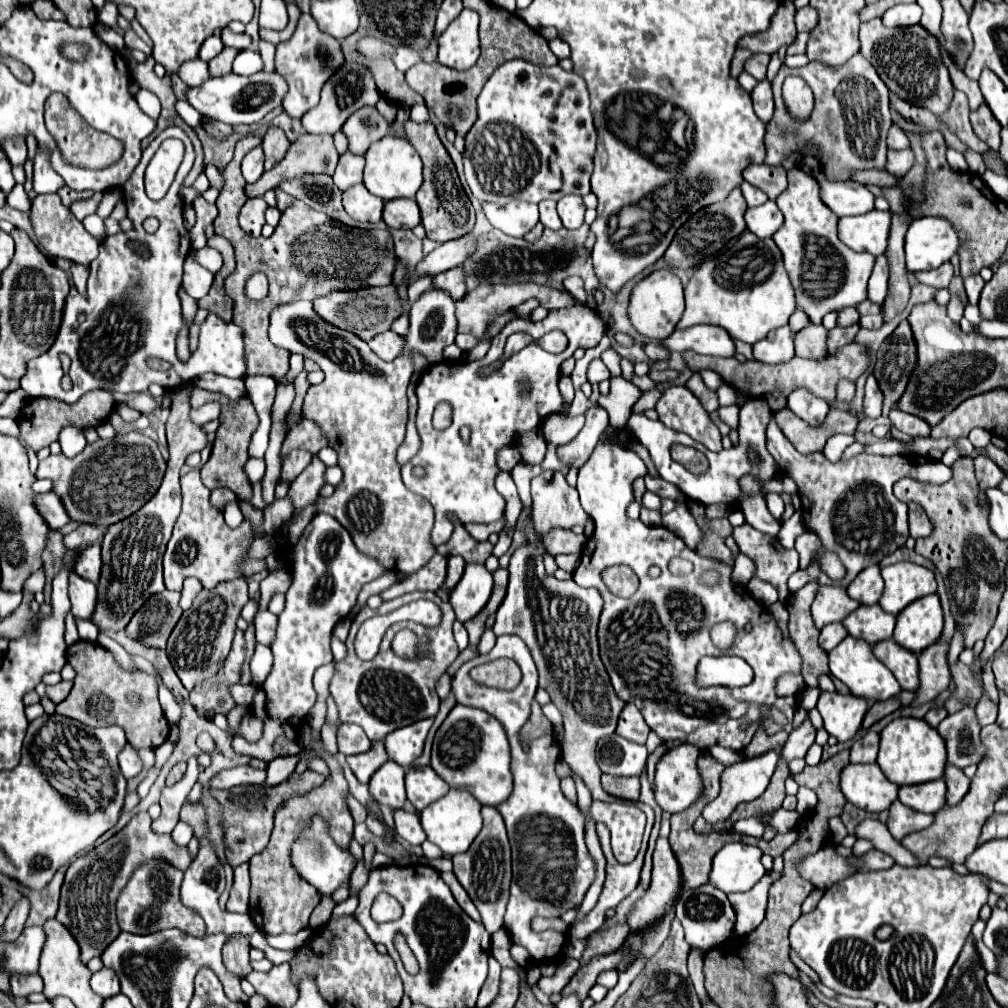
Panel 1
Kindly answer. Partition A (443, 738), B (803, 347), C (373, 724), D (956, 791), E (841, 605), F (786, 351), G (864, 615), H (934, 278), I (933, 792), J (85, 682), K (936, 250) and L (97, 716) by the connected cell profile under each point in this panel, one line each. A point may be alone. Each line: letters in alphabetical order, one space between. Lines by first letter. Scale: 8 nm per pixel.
A
B
C
D
E
F
G
H
I
J L
K

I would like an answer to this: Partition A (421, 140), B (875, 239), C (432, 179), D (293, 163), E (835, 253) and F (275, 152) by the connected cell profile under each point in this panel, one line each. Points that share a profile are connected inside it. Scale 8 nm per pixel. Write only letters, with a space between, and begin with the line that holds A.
A C
B
D
E
F

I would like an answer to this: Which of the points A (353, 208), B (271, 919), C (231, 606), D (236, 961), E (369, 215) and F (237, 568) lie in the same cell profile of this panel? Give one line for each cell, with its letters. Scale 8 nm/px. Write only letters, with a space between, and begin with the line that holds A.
A E
B
C
D
F

